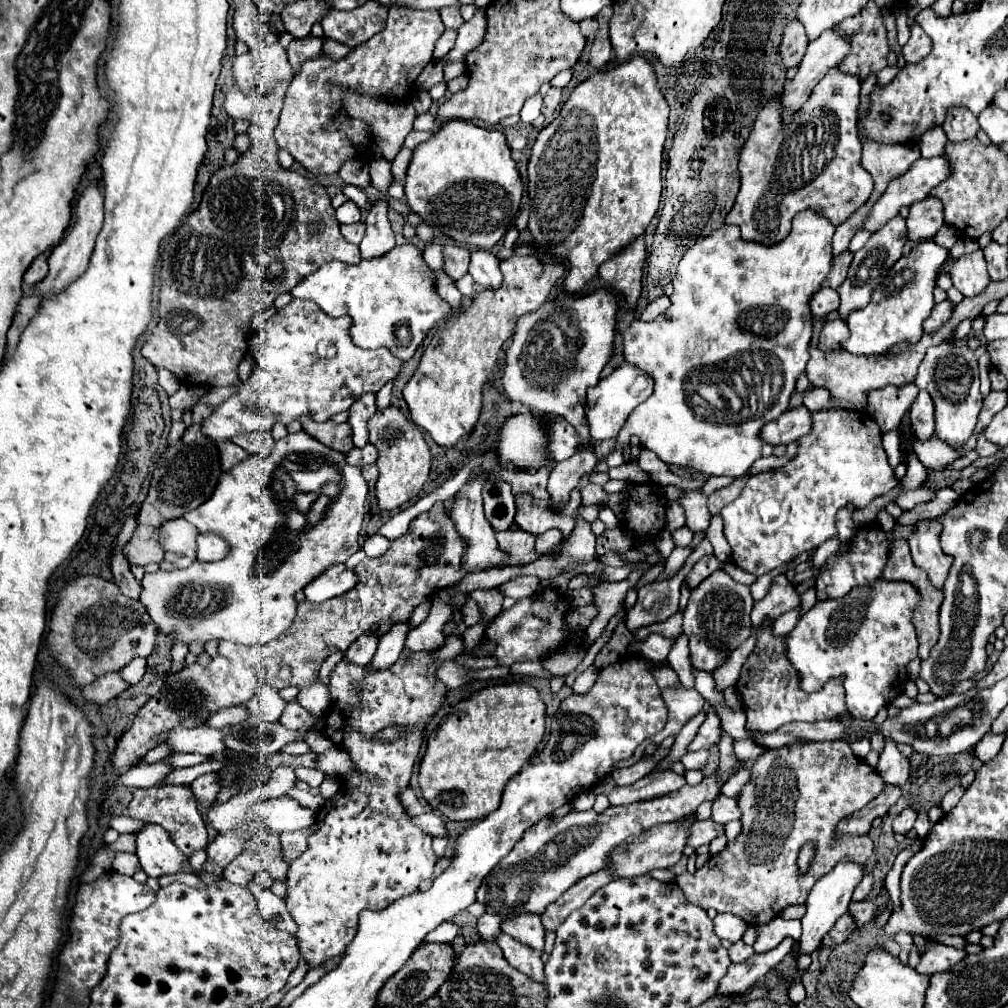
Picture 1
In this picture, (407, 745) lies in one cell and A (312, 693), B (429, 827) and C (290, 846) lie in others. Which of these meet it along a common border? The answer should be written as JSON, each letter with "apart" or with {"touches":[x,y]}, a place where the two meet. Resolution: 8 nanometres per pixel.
{"A":{"touches":[312,712]},"B":{"touches":[422,829]},"C":{"touches":[303,852]}}

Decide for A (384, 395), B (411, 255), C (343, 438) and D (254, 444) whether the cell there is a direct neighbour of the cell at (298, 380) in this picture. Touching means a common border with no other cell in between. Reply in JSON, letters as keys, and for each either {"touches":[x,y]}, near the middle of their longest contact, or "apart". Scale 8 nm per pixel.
{"A":{"touches":[384,384]},"B":{"touches":[349,328]},"C":{"touches":[312,419]},"D":{"touches":[250,432]}}

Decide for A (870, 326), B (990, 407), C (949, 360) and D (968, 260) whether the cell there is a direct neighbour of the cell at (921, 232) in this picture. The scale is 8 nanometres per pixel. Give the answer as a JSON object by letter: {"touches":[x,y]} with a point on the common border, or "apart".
{"A":{"touches":[922,240]},"B":"apart","C":"apart","D":"apart"}

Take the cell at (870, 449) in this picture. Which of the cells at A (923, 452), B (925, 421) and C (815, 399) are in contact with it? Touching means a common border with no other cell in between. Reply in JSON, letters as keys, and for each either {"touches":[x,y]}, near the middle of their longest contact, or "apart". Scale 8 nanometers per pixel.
{"A":"apart","B":"apart","C":{"touches":[821,410]}}

